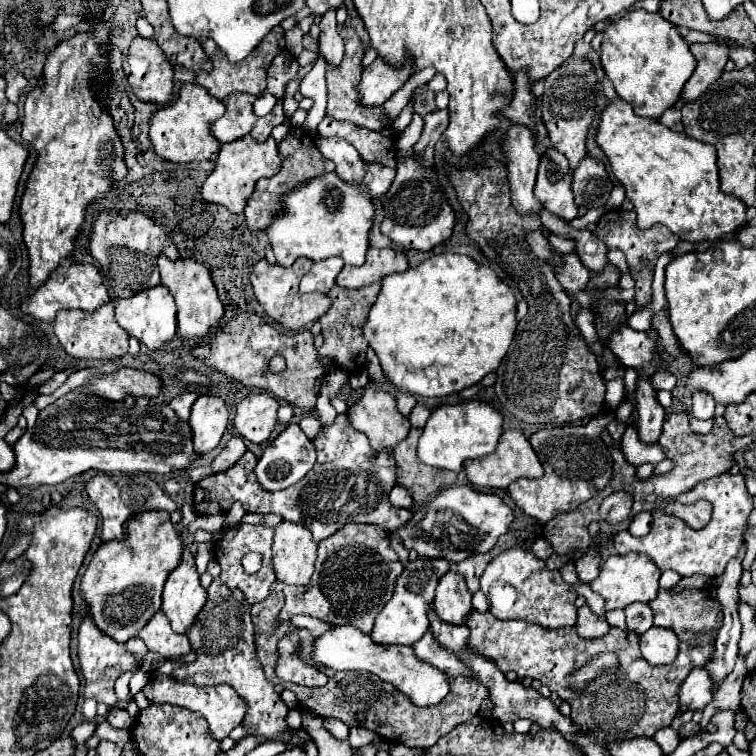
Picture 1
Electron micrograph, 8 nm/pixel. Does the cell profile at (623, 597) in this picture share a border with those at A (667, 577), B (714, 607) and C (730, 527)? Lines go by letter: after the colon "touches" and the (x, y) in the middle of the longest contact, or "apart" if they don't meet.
A: touches (659, 579)
B: touches (656, 595)
C: touches (641, 553)

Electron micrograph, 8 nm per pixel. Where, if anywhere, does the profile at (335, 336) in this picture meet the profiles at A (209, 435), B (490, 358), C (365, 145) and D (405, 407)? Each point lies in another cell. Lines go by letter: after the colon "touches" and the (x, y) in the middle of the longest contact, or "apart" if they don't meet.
A: apart
B: touches (367, 314)
C: apart
D: apart

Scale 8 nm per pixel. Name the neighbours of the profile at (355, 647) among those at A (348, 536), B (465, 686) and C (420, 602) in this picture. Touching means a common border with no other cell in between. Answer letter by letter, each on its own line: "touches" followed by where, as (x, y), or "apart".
A: touches (353, 627)
B: touches (406, 695)
C: touches (387, 644)

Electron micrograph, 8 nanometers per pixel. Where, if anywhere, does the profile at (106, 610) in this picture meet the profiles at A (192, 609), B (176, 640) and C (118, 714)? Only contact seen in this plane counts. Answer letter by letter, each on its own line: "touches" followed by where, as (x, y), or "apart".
A: touches (169, 574)
B: touches (148, 621)
C: apart

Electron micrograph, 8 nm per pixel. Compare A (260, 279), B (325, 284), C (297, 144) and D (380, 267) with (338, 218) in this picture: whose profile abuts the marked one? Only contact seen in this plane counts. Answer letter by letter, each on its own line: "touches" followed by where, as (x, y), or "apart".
A: touches (295, 260)
B: touches (332, 257)
C: touches (292, 191)
D: touches (362, 263)

